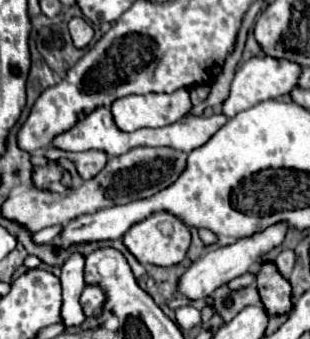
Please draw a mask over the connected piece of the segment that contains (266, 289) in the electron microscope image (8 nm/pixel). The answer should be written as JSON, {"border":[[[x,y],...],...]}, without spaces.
{"border":[[[263,264],[261,272],[257,274],[257,288],[269,316],[283,316],[291,312],[293,308],[291,286],[277,272],[275,264]]]}

